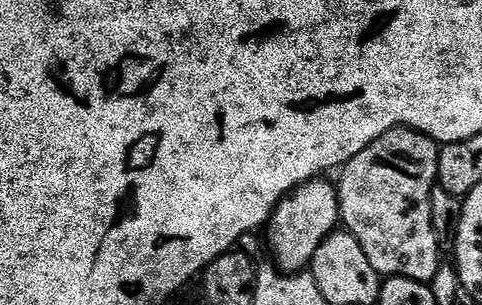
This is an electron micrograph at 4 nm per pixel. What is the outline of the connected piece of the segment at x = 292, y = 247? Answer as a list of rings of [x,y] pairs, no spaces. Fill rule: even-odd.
[[[313,179],[297,185],[291,193],[284,194],[266,221],[268,245],[272,248],[275,268],[284,275],[295,275],[307,270],[312,263],[314,251],[341,224],[340,195],[335,184],[328,179]]]

